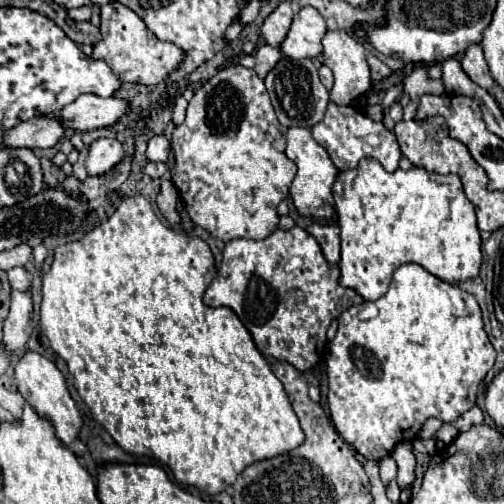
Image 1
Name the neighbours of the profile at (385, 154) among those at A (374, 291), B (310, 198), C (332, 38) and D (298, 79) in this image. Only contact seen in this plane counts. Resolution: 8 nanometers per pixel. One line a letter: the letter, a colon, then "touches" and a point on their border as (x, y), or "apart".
A: touches (374, 159)
B: touches (324, 149)
C: touches (341, 105)
D: touches (323, 116)

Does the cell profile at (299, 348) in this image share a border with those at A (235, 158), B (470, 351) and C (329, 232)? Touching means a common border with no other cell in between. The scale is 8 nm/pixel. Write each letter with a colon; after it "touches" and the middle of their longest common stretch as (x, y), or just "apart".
A: touches (252, 239)
B: touches (346, 309)
C: touches (320, 248)

